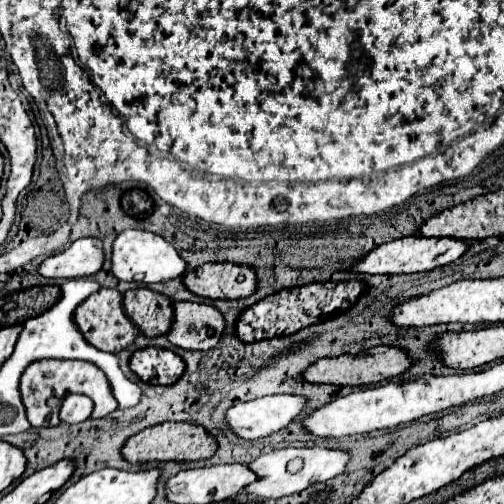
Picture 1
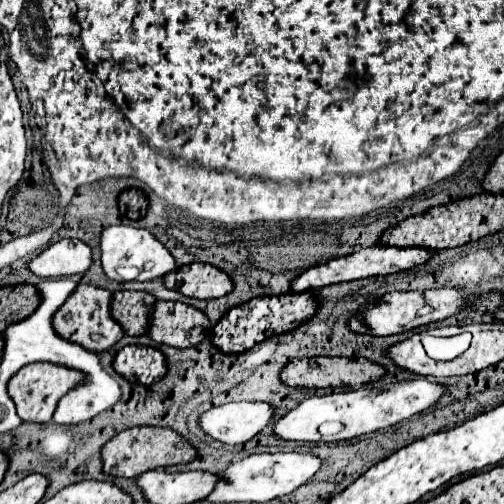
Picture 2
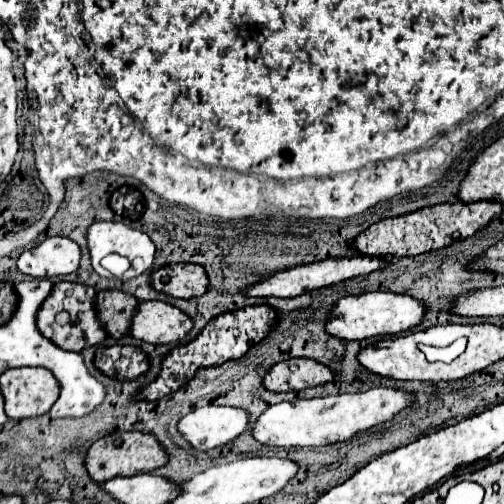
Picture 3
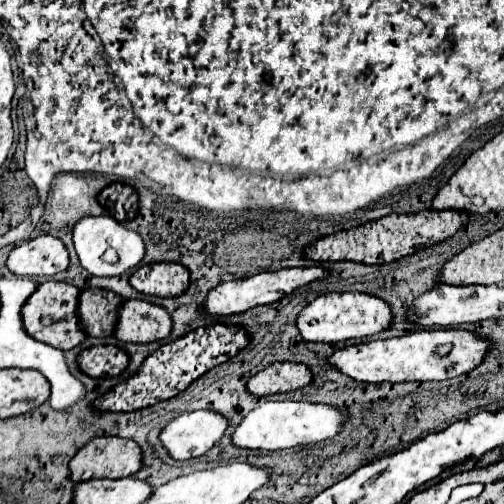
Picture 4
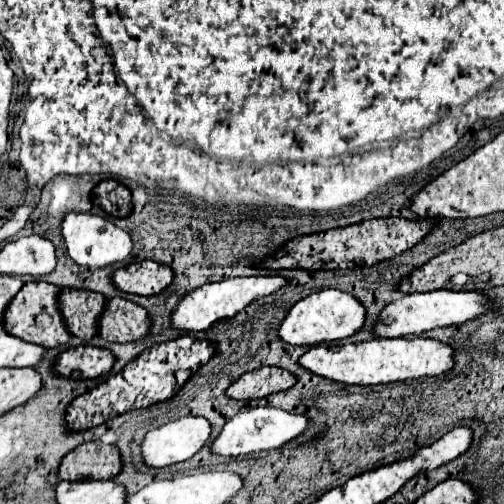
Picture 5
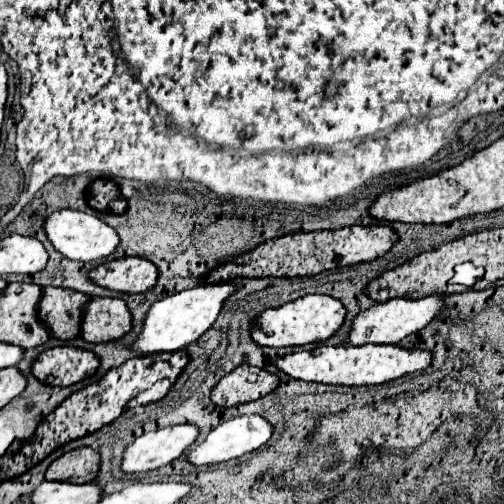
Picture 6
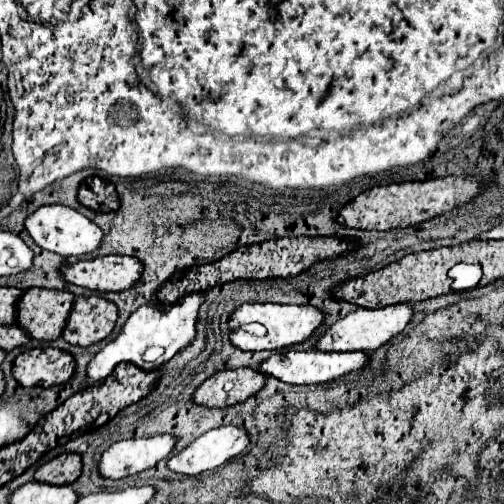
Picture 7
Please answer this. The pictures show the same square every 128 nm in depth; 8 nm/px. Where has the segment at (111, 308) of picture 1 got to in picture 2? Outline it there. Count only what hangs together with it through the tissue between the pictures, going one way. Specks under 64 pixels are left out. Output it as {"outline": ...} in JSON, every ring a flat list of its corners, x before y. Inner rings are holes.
{"outline":[[78,284,74,288,74,292,66,298,66,302,54,314,52,328,60,338,80,344,90,352,104,352,124,336,120,324,110,316,110,292,90,284]]}

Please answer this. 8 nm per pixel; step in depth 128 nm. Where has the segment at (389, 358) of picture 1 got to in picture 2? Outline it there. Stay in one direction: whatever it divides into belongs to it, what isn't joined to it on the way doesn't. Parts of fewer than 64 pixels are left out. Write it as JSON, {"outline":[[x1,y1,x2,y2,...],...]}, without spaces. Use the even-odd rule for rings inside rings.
{"outline":[[294,358,280,372,280,380,292,388,358,386,384,376,384,368,368,360,348,358]]}

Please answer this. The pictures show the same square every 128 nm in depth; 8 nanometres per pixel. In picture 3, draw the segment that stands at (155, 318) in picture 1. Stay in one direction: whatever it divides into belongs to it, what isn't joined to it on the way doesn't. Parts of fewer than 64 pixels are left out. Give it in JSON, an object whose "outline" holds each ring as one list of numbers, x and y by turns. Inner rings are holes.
{"outline":[[102,290,96,294,94,306,108,336,118,340,130,332,132,316,138,306,138,300,134,296,120,290]]}

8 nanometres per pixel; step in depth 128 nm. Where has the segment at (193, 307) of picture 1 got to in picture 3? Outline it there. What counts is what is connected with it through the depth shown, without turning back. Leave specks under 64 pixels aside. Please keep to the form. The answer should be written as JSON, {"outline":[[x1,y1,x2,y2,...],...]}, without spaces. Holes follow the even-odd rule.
{"outline":[[144,300,136,306,130,336,148,344,170,344,180,342,192,328,192,320,178,310,160,300]]}

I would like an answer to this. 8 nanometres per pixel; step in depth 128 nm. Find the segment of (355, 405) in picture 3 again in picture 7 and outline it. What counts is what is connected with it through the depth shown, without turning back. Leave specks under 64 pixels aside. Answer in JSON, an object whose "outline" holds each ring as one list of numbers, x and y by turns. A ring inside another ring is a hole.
{"outline":[[220,426,188,444,182,452,168,458,166,466,184,476,198,476,222,466,248,446,248,434,238,426]]}

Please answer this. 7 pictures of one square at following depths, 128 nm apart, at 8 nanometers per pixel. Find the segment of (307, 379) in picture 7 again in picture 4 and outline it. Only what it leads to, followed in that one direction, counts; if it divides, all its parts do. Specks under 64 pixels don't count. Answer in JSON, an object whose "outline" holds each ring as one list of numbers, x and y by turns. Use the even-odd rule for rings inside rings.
{"outline":[[418,330,400,338,376,340,376,342,360,342,346,348,336,350,328,356,328,364,338,372,350,376,358,382,424,382,424,380,448,380,460,374,470,372,478,362,484,360,486,352,492,348,492,342,472,334,468,330],[442,344,450,344,450,352,446,356,436,356,434,350]]}

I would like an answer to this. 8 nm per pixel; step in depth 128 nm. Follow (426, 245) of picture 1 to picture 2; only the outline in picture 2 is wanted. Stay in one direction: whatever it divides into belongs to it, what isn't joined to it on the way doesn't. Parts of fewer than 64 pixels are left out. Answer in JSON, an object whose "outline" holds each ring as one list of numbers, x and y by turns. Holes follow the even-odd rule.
{"outline":[[370,246,364,248,360,252,342,256,342,258,334,258,326,264,318,264,308,268,306,272,302,272,298,278,292,280,290,290,292,292,308,292,308,290,318,290,322,286,330,286,330,284,338,284,338,282,350,282,350,280,358,280,358,278,370,278,370,276,378,276,378,274,394,274,400,270,408,270,414,268,418,264,422,264,424,260,428,260,434,252,432,250,424,250,424,248,394,248,394,246]]}

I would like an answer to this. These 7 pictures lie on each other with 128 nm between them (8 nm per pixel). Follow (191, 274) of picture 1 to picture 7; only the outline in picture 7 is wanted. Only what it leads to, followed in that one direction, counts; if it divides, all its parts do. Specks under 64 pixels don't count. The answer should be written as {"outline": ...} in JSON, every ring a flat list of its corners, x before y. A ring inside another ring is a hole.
{"outline":[[98,256,76,264,64,264,60,268,66,282,98,292,118,292,130,288,140,278,140,272,142,264,130,256]]}

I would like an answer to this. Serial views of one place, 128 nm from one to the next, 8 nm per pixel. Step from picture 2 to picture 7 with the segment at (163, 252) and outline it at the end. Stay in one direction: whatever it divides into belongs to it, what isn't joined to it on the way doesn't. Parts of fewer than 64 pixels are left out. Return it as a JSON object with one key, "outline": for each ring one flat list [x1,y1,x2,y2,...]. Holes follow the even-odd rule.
{"outline":[[46,204,38,208,24,220,24,228,40,248,56,252,60,256,80,256,80,254,94,252,100,246,100,240,104,236,100,234,100,228,94,222,90,222,80,212,62,204]]}

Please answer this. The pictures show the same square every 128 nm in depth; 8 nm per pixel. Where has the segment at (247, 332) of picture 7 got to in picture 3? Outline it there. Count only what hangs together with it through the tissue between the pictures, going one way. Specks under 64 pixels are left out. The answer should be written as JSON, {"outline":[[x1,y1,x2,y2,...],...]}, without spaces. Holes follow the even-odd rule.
{"outline":[[366,292,358,296,344,296,332,304,326,322,326,332,340,340,366,340,376,336,394,336,420,324,426,306,420,300,400,296,394,292]]}

